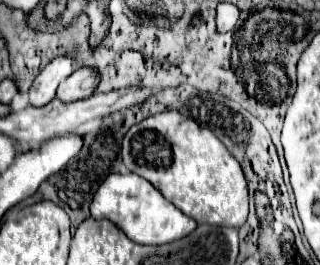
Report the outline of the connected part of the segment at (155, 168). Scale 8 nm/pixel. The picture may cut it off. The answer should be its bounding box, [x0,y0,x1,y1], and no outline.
[122,111,248,229]

